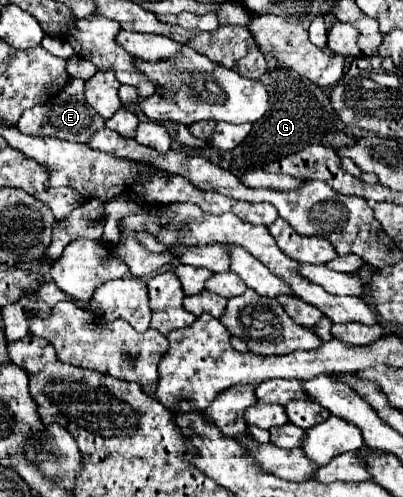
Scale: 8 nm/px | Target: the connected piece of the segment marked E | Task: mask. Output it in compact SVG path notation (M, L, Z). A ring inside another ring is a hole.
M71 78L65 86L65 90L61 90L61 96L57 100L51 102L43 102L33 106L31 110L25 110L25 114L21 114L17 128L23 134L35 134L35 136L55 136L61 140L69 140L69 142L87 142L89 136L105 126L105 120L85 102L83 96L83 80L75 80Z

